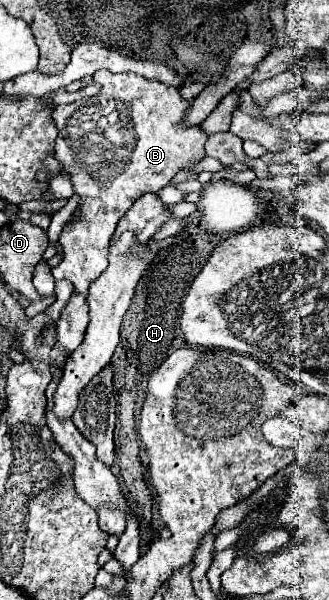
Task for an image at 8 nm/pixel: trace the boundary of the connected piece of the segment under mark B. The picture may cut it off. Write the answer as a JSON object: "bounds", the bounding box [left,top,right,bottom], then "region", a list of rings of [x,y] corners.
{"bounds":[51,71,207,363],"region":[[[97,71],[93,81],[101,87],[99,93],[103,97],[111,97],[113,101],[123,101],[131,109],[131,133],[135,133],[135,149],[131,149],[131,161],[127,161],[127,169],[119,173],[119,177],[107,177],[107,181],[95,181],[67,149],[67,141],[57,137],[55,141],[55,157],[63,167],[63,173],[69,175],[71,185],[79,197],[77,205],[77,219],[69,219],[59,235],[59,243],[65,251],[63,261],[53,267],[53,277],[57,281],[67,279],[73,283],[73,297],[61,309],[61,317],[57,321],[57,345],[51,351],[51,359],[55,363],[63,363],[63,351],[75,351],[79,341],[83,341],[83,329],[87,329],[87,289],[91,281],[95,281],[107,269],[107,249],[109,239],[119,223],[119,219],[129,211],[129,207],[143,195],[143,193],[157,193],[163,189],[173,175],[187,165],[187,161],[201,161],[205,157],[205,141],[207,135],[199,127],[183,129],[179,123],[183,121],[185,109],[191,105],[189,101],[181,99],[175,87],[163,85],[159,81],[145,79],[135,73],[111,73],[111,71]]]}

